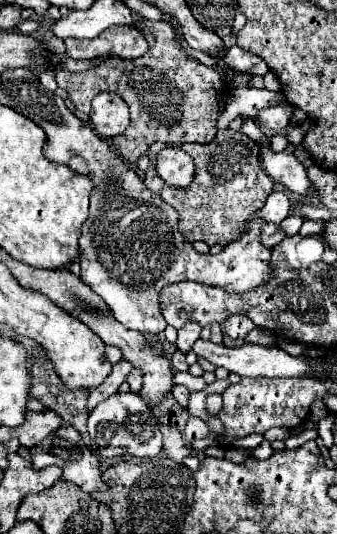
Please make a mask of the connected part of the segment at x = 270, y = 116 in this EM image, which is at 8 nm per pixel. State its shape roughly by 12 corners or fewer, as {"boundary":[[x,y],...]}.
{"boundary":[[294,106],[264,108],[258,122],[266,130],[284,130],[290,124]]}

